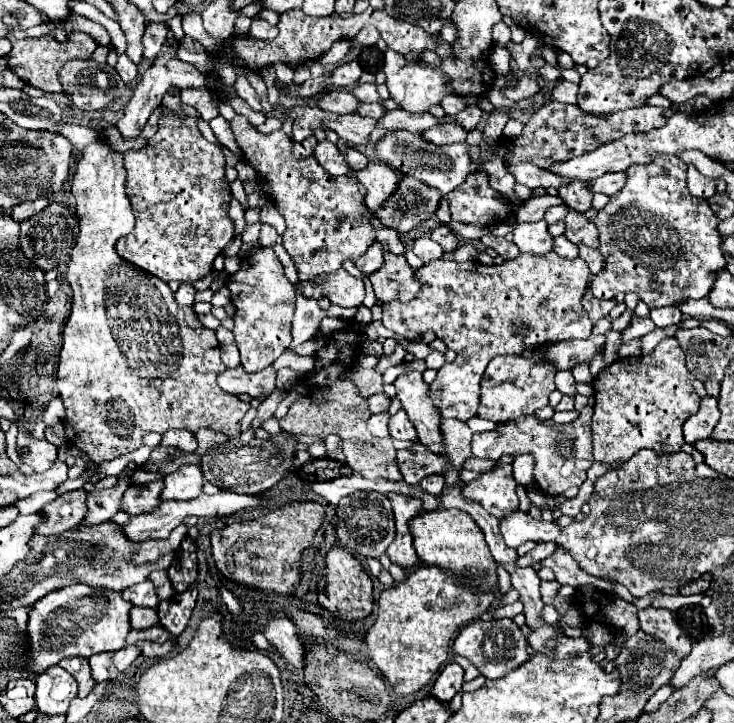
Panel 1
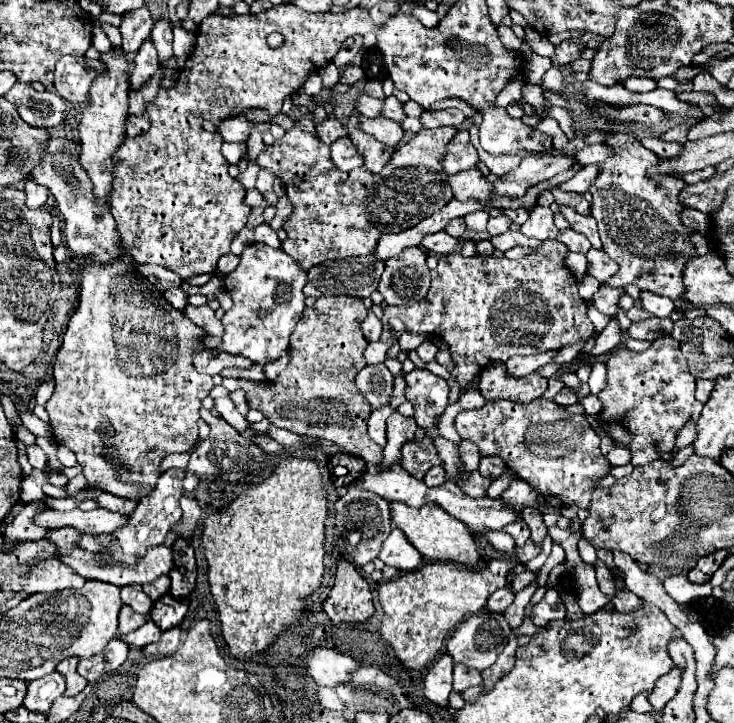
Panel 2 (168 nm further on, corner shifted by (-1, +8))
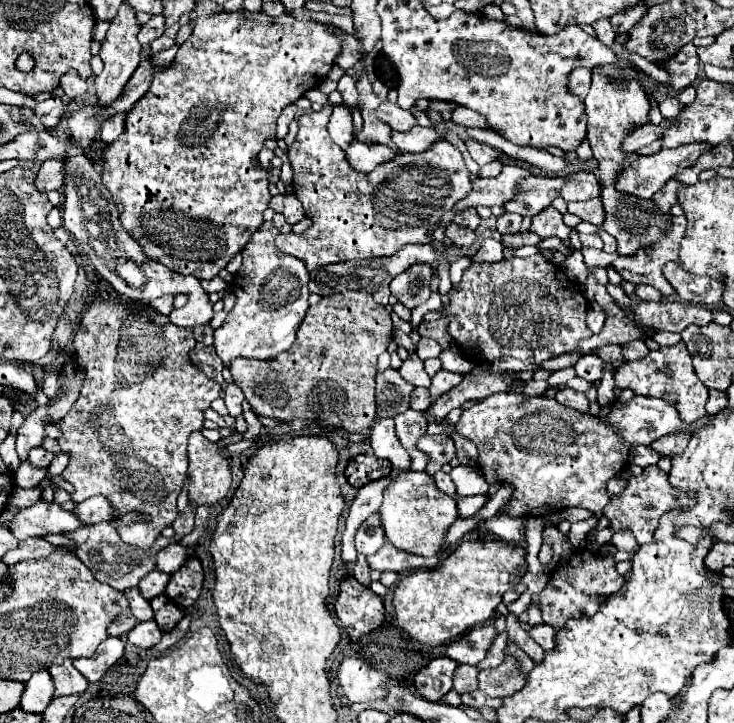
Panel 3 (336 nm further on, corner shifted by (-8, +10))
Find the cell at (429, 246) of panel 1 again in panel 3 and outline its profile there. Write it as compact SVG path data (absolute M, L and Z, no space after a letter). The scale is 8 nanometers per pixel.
M454 222L446 228L444 234L446 234L446 238L450 238L450 242L452 242L454 246L458 246L458 248L468 248L468 246L472 246L474 240L476 240L476 234L474 234L470 228L462 228L462 226L454 224Z

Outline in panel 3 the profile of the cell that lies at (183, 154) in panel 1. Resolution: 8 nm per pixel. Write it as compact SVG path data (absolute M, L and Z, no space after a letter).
M248 10L220 12L214 16L196 16L196 20L192 20L192 32L188 40L180 46L174 62L164 68L154 64L154 80L148 92L126 112L124 132L102 152L102 162L104 162L102 184L108 188L108 192L116 202L122 228L142 246L144 254L150 260L156 260L174 272L192 274L198 280L212 280L248 244L252 234L262 226L264 222L262 214L268 208L268 202L272 198L268 192L268 172L256 162L256 156L264 148L266 140L276 140L276 120L280 112L288 104L294 104L300 96L304 96L306 90L316 88L326 78L330 68L334 66L338 52L340 52L338 36L334 36L326 28L326 24L320 22L300 22L294 20L292 16L274 18L264 12L248 12Z

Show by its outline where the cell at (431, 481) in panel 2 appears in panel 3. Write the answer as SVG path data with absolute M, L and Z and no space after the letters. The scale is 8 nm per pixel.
M436 472L434 476L434 482L436 482L436 486L442 490L442 492L446 492L448 496L456 496L456 486L454 486L454 482L452 482L452 478L446 474L446 472Z

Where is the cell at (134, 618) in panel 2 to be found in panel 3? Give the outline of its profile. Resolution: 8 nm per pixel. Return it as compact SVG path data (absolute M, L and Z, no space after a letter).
M126 608L124 612L120 612L118 618L114 618L114 622L108 626L108 636L118 636L118 638L124 638L128 634L128 630L134 626L134 618L130 614L130 610Z

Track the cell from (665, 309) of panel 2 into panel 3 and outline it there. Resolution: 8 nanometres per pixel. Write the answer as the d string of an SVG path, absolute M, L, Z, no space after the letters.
M636 284L634 294L636 294L640 300L644 300L644 302L648 302L648 300L662 300L662 294L658 294L658 290L654 290L654 288L646 286L646 284Z

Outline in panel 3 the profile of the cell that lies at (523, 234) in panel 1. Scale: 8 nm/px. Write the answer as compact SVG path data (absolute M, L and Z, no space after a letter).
M548 206L546 210L542 210L542 214L534 216L530 230L534 230L536 234L540 234L542 238L558 236L560 240L568 238L568 234L570 234L570 228L562 222L562 214L556 208L552 208L552 206Z

